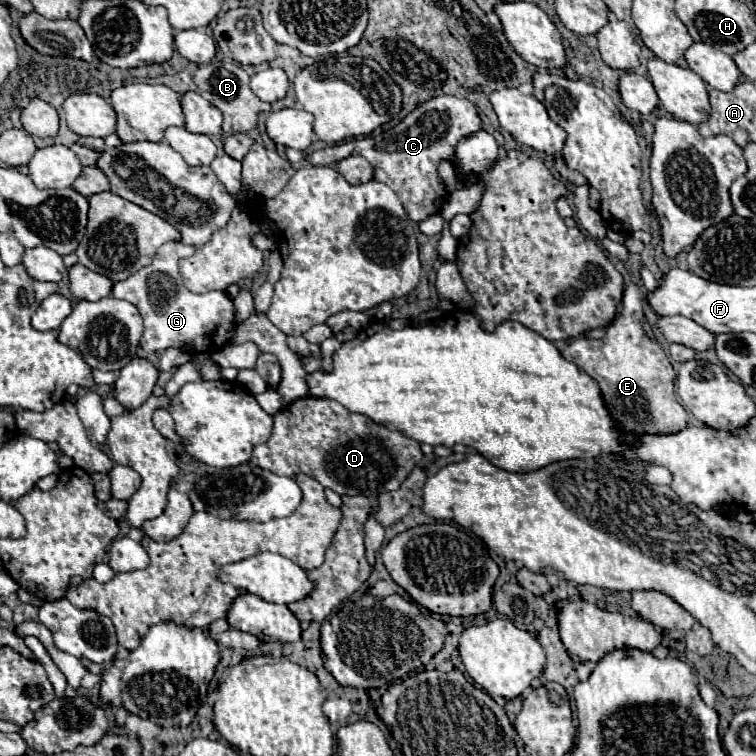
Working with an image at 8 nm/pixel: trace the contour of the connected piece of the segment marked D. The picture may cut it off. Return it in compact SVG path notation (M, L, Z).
M306 396L294 400L274 416L272 434L268 442L254 446L250 464L278 476L304 472L340 496L362 494L376 500L384 492L398 490L422 456L420 444L402 432L388 430L364 414L350 414L336 400Z

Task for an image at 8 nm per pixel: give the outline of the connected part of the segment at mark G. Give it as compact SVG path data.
M168 242L158 248L152 264L144 266L130 278L116 282L112 296L134 304L144 320L144 334L140 338L140 348L148 352L162 352L170 346L184 352L208 352L218 336L218 348L224 348L236 330L236 308L232 298L222 292L194 294L184 288L178 270L178 260L194 254L194 246L182 242Z

